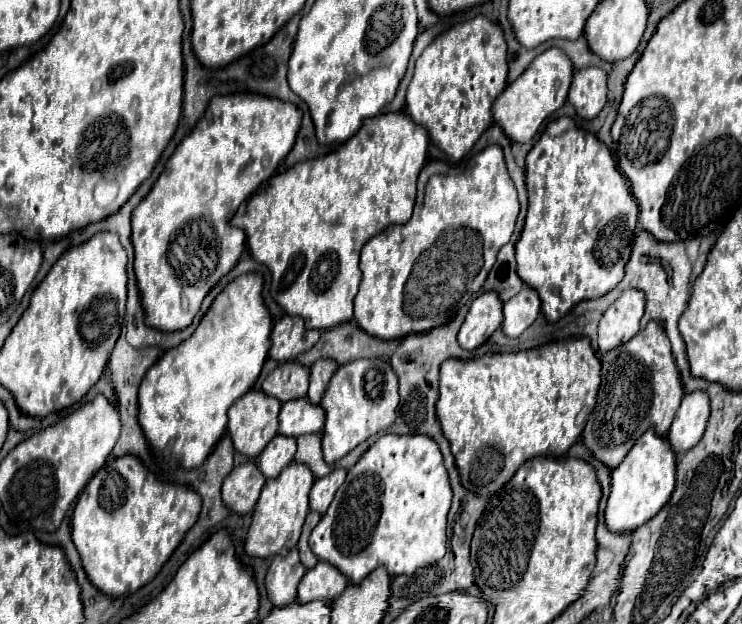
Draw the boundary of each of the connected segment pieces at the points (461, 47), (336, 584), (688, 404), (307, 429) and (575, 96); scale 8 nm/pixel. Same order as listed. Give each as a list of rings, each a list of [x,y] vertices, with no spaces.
[[[476,16],[440,34],[416,60],[414,78],[406,94],[406,112],[412,120],[428,128],[432,142],[438,144],[440,150],[444,150],[452,162],[460,162],[468,154],[468,150],[474,146],[474,142],[480,138],[480,134],[490,126],[492,102],[506,88],[506,76],[508,76],[506,40],[504,40],[502,28],[496,22],[488,20],[486,16]]]
[[[318,562],[312,570],[304,574],[298,584],[298,602],[312,600],[336,600],[340,592],[348,586],[348,578],[328,562]]]
[[[706,392],[686,394],[682,398],[682,404],[680,404],[676,418],[674,418],[670,432],[668,432],[670,448],[676,454],[688,452],[690,448],[694,448],[706,430],[708,416],[710,416],[708,394]]]
[[[306,398],[292,400],[282,404],[280,410],[280,428],[282,436],[302,436],[302,434],[316,434],[322,430],[326,420],[326,412],[320,406],[308,404]]]
[[[582,68],[574,72],[568,102],[584,120],[592,120],[606,104],[606,72],[602,68]]]

